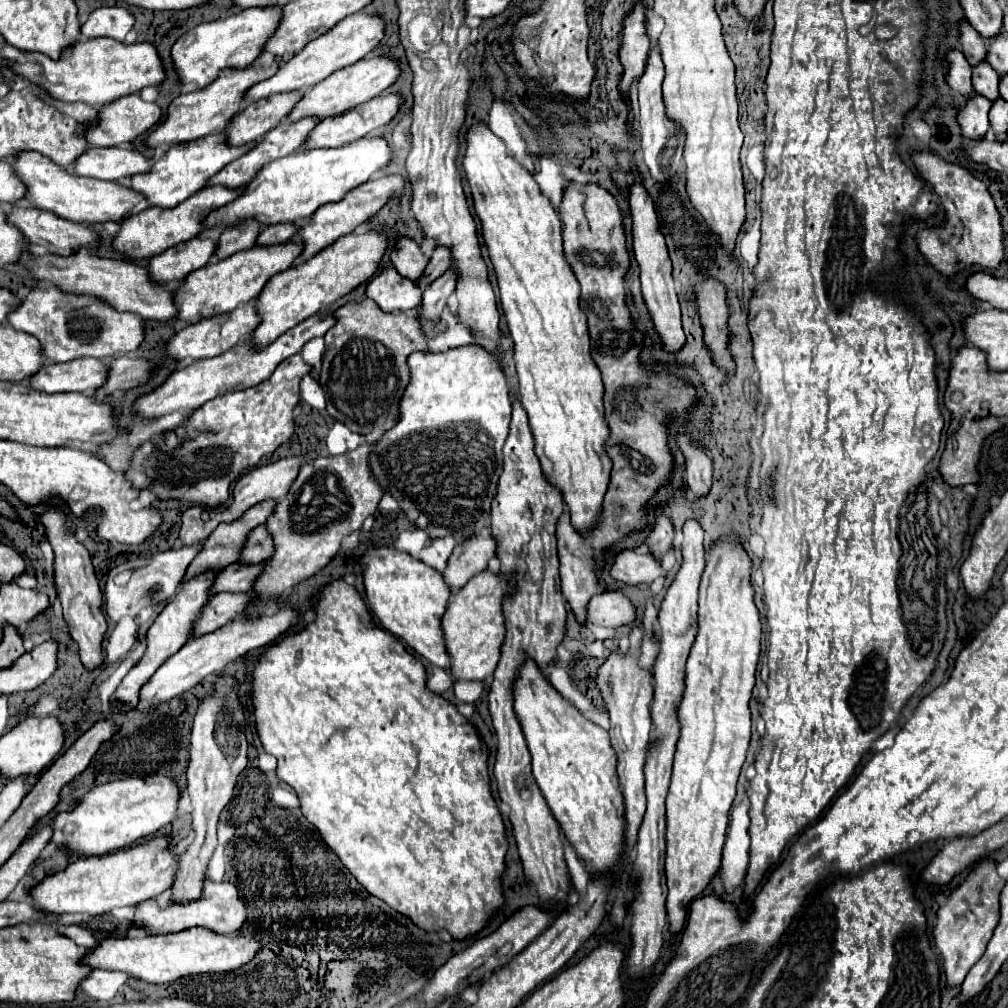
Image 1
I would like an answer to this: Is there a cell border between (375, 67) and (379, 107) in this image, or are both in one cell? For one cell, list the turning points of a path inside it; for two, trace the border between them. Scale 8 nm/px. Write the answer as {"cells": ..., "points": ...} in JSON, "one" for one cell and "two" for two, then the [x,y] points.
{"cells":"two","points":[[318,120],[340,115],[347,111],[347,109],[362,105],[388,91]]}

